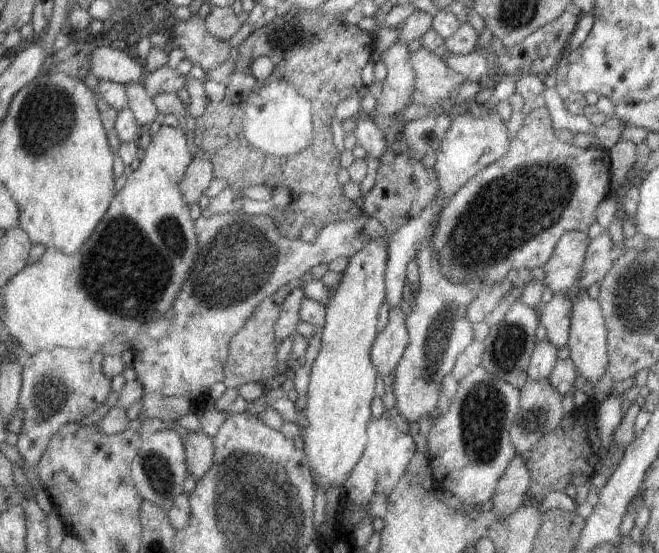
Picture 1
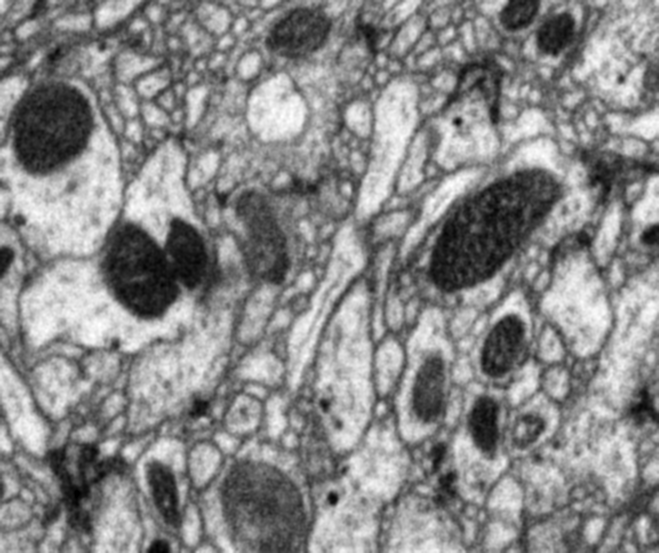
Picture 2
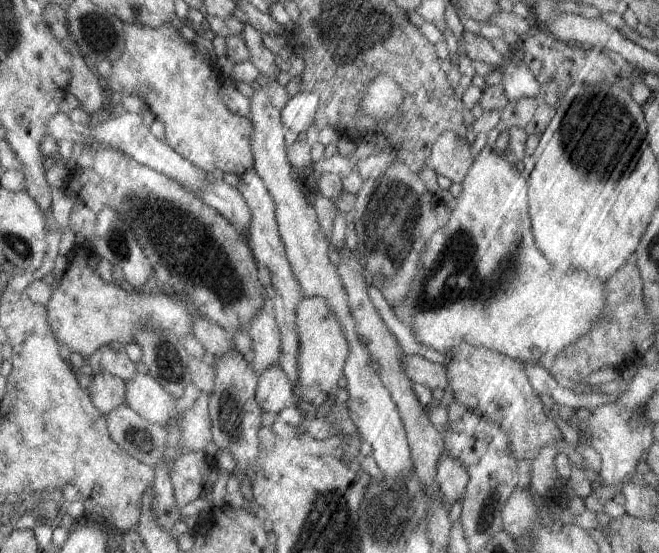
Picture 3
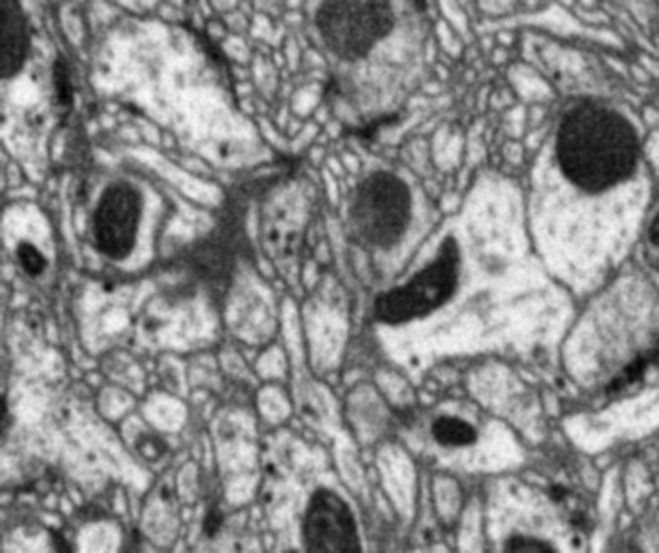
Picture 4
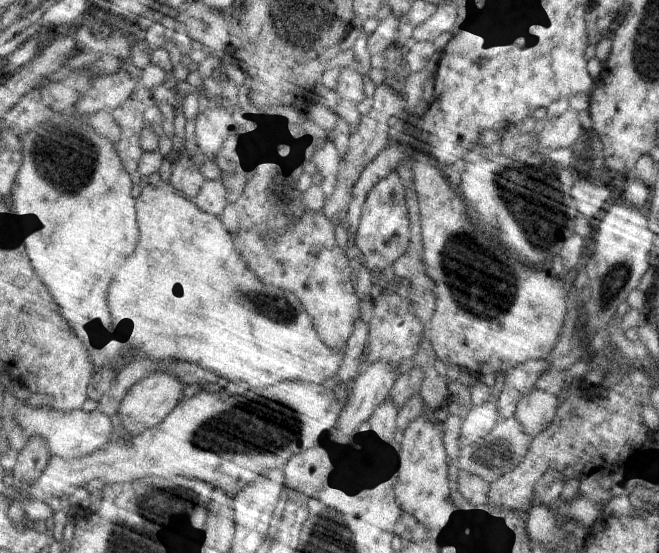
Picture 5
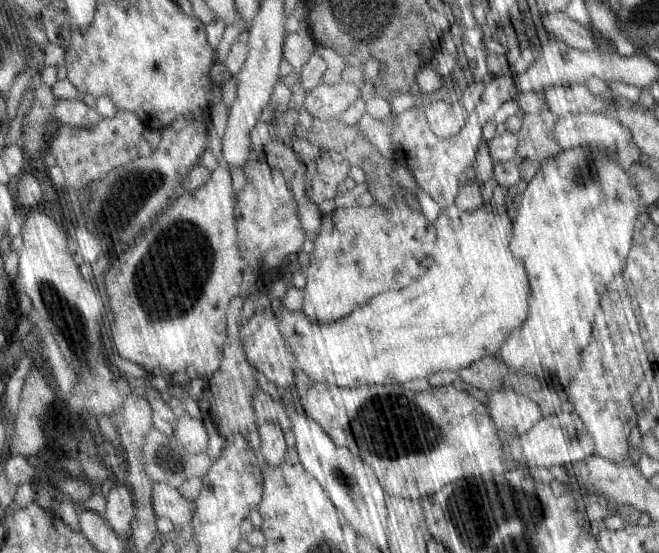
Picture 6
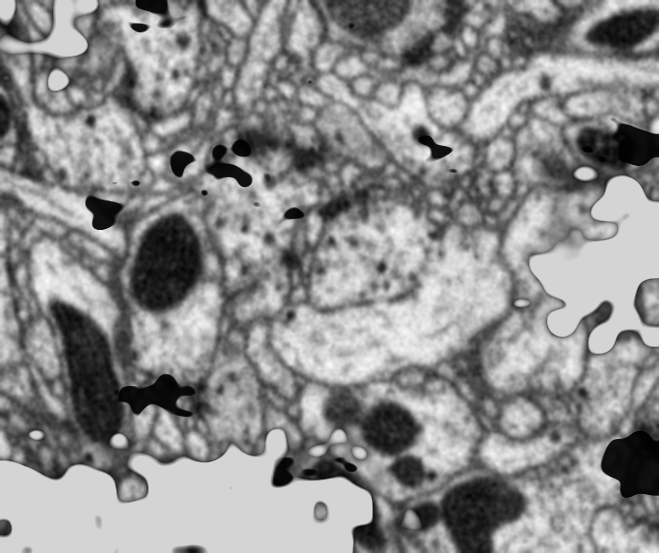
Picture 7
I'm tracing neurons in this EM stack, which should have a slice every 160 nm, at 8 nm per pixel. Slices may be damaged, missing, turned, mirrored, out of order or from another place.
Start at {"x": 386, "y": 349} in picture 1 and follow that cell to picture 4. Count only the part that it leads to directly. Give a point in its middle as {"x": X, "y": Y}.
{"x": 274, "y": 402}

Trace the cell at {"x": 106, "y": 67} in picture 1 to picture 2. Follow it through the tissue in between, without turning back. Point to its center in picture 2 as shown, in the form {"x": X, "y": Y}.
{"x": 128, "y": 65}

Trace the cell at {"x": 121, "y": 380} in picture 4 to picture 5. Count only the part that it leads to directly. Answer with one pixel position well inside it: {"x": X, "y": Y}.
{"x": 519, "y": 380}

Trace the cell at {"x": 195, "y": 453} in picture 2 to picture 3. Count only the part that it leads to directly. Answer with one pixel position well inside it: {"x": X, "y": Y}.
{"x": 451, "y": 478}

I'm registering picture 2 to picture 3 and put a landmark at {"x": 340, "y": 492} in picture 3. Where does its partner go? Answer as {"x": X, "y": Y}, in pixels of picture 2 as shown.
{"x": 318, "y": 492}

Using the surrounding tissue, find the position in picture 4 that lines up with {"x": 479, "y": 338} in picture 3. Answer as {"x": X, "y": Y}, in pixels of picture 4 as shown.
{"x": 479, "y": 338}

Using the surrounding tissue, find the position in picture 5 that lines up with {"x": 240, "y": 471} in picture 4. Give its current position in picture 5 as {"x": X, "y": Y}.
{"x": 418, "y": 471}

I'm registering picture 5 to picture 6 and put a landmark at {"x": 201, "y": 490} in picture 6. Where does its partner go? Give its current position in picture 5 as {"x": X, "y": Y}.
{"x": 457, "y": 490}

